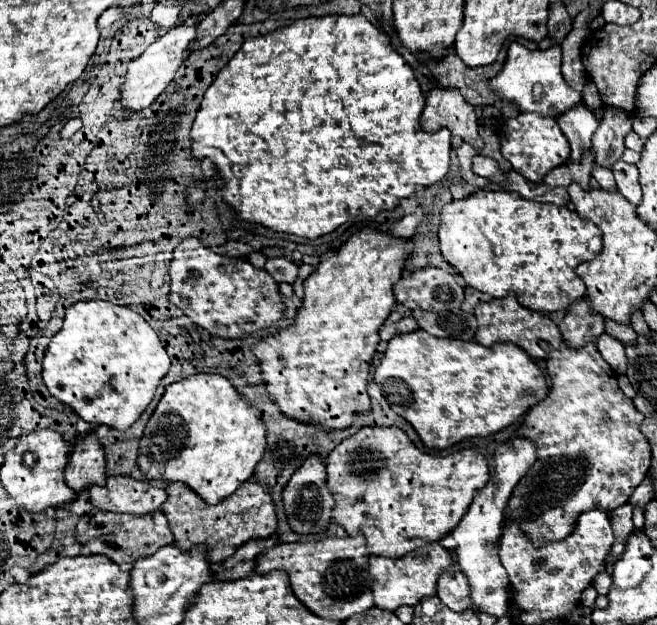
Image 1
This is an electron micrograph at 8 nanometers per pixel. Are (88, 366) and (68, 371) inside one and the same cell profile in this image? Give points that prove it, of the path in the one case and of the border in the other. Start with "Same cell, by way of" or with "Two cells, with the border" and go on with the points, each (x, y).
Same cell, by way of (79, 370)

